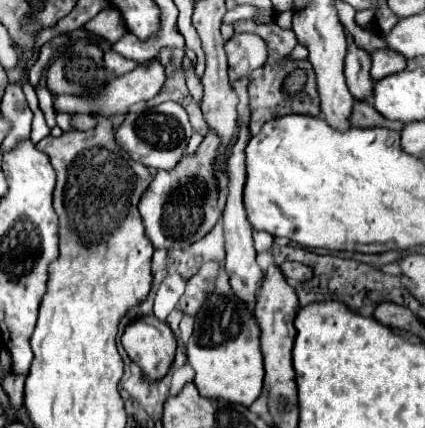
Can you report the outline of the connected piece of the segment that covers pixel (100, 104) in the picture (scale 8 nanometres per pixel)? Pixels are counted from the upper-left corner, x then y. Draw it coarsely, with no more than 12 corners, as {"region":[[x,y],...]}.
{"region":[[152,59],[110,79],[94,97],[60,95],[58,113],[122,117],[162,89],[166,67]]}

